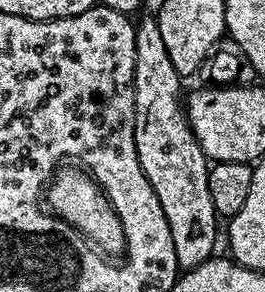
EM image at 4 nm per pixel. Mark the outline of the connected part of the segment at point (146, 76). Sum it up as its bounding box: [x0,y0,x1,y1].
[134,18,220,269]

